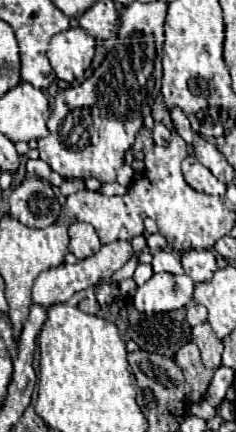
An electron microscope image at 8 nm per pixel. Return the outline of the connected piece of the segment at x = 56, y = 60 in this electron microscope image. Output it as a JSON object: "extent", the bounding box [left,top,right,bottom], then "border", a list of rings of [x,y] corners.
{"extent":[47,28,95,82],"border":[[[69,28],[67,32],[55,34],[49,42],[49,50],[47,50],[47,58],[53,66],[53,72],[59,80],[65,82],[83,82],[85,80],[85,70],[91,66],[95,54],[95,40],[91,40],[91,36],[87,36],[87,32],[83,32],[83,28]]]}

